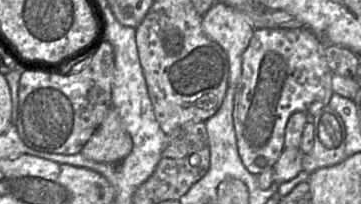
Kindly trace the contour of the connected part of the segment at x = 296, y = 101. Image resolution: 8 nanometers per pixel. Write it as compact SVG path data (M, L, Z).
M301 27L301 28L297 28L297 29L283 29L283 28L260 28L260 29L255 29L253 36L250 40L250 43L247 47L247 49L245 50L244 54L243 54L243 58L242 58L242 74L241 74L241 78L240 81L236 87L236 92L235 92L235 97L234 97L234 104L233 104L233 123L234 123L234 128L235 128L235 133L236 133L236 141L237 141L237 148L238 148L238 153L239 156L242 160L242 163L244 164L244 166L246 167L246 169L254 175L259 175L260 173L264 172L265 170L269 169L269 168L273 168L275 163L277 162L279 156L281 155L283 149L284 149L284 139L285 139L285 128L286 128L286 124L287 121L289 119L289 117L296 112L304 112L306 113L309 117L314 117L322 108L324 108L326 105L328 105L330 98L332 96L333 89L332 89L332 72L327 64L326 61L326 57L324 54L324 50L325 50L325 44L330 44L330 43L326 43L324 42L319 36L317 36L315 33L313 33L309 28L307 27Z

